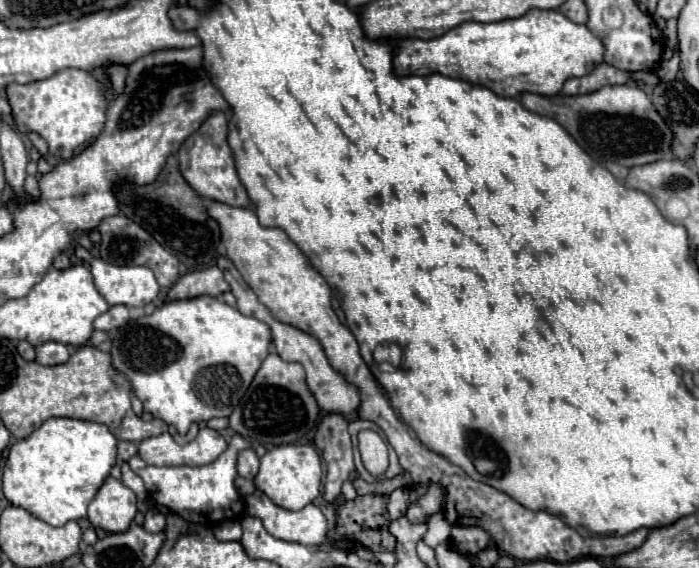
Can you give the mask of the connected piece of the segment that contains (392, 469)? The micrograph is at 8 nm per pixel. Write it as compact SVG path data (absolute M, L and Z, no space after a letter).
M387 443L387 447L389 447L389 469L385 471L385 475L383 475L381 479L393 479L393 477L397 477L397 475L405 473L405 471L401 469L401 465L399 465L399 459L397 459L395 449L393 449L389 443Z

